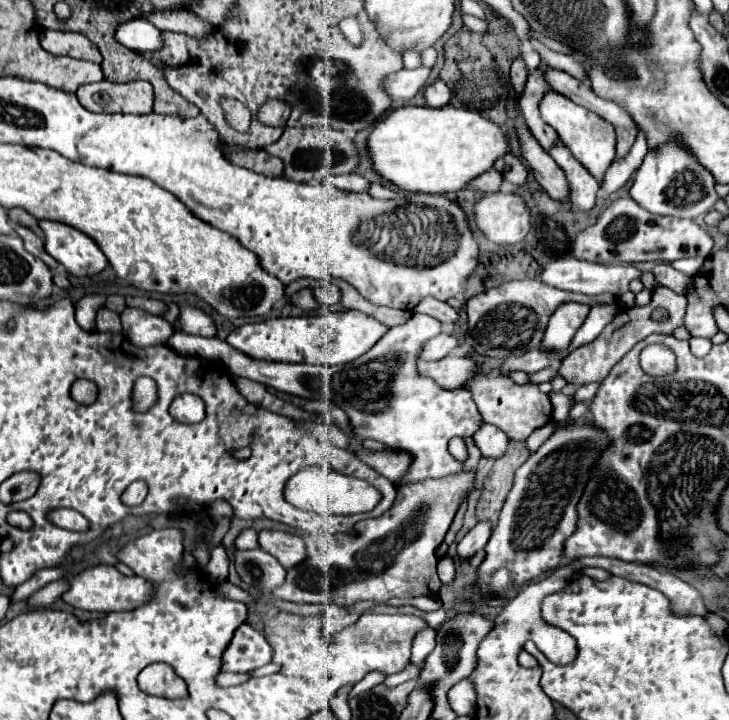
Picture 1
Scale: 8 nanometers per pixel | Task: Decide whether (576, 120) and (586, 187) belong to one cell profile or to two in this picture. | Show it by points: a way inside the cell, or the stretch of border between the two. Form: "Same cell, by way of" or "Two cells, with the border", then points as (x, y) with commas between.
Two cells, with the border (559, 138), (574, 154), (574, 157), (581, 161), (582, 165), (601, 184)

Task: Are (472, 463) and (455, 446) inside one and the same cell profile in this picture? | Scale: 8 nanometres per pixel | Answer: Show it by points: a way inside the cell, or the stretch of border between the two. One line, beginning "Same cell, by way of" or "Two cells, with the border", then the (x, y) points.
Two cells, with the border (463, 438), (469, 453), (468, 460), (464, 462)

